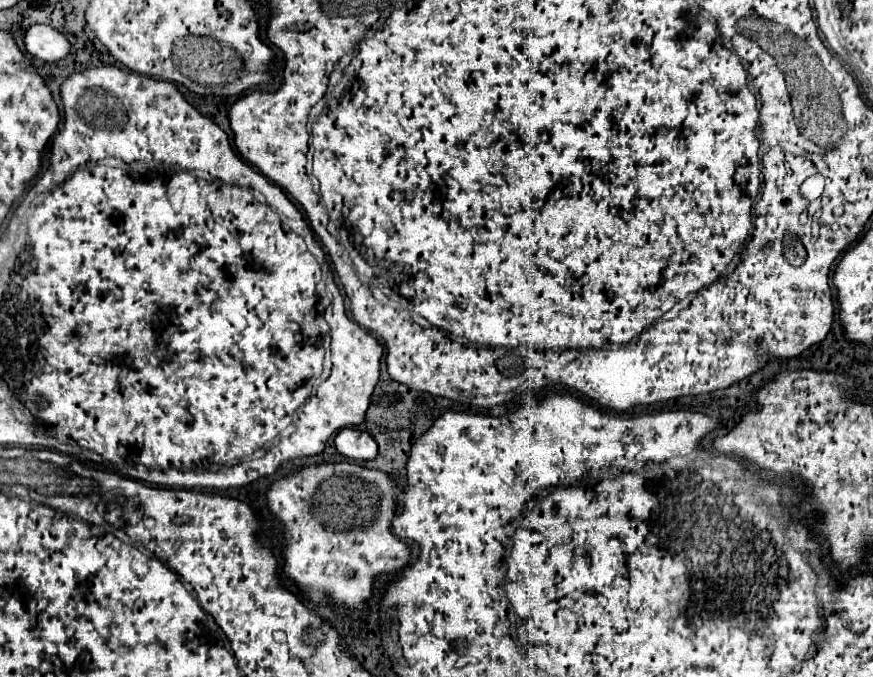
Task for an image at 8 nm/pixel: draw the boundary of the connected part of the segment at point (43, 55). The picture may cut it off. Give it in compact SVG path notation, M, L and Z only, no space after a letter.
M33 24L31 28L27 28L23 42L29 54L45 62L57 62L65 58L71 50L65 36L47 24Z

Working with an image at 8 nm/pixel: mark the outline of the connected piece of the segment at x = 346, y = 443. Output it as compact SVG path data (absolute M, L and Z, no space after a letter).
M345 428L335 436L335 448L341 456L353 462L373 460L377 456L377 444L367 432Z

